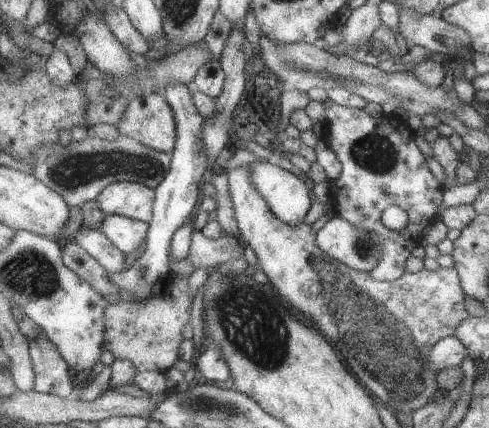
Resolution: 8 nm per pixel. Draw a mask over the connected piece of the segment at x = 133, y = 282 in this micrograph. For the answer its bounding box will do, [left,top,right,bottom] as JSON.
[108,83,212,302]

